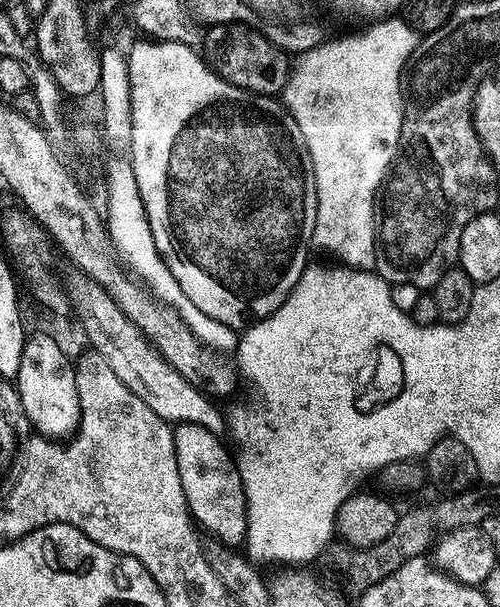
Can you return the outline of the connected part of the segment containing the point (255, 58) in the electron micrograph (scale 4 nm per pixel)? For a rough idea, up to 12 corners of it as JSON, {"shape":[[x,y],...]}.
{"shape":[[244,23],[204,31],[202,58],[227,83],[279,96],[289,56]]}

